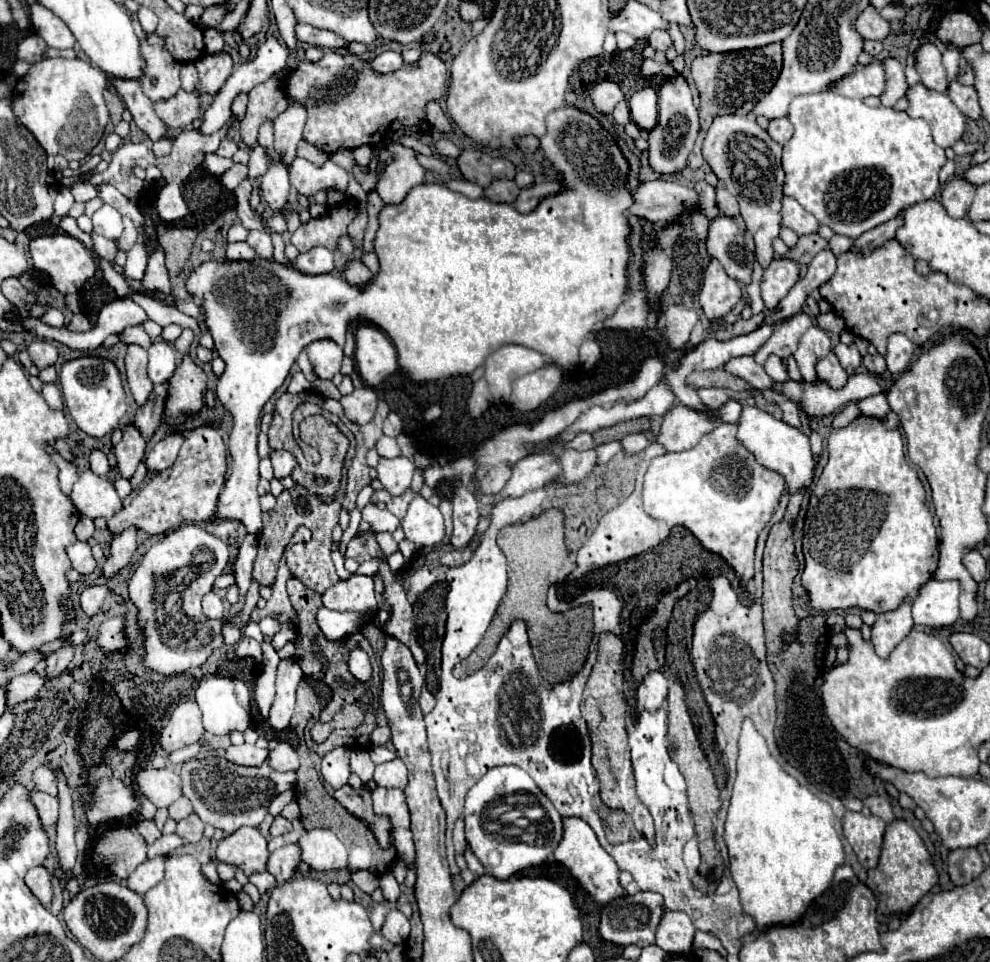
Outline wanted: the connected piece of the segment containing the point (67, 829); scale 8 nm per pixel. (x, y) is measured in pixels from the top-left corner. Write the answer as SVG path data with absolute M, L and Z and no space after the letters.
M56 768L58 772L58 798L60 798L60 818L58 818L58 830L56 830L56 850L60 856L60 866L64 870L66 876L70 876L70 882L66 884L66 890L76 895L80 890L80 882L78 878L72 876L72 868L76 864L76 844L74 844L74 832L76 832L76 824L74 824L74 804L72 804L72 792L70 786L66 782L66 776L62 772L62 768Z

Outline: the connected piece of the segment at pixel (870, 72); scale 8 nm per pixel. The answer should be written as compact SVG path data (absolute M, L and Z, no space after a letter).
M878 60L862 66L856 72L836 80L836 84L830 84L830 90L840 96L860 100L866 96L880 96L884 90L884 66Z

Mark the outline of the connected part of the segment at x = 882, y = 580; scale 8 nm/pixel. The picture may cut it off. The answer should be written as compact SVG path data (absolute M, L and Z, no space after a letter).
M858 416L846 428L832 430L828 438L828 464L824 466L810 496L816 500L814 512L804 518L804 572L802 586L808 594L810 608L828 610L872 610L876 614L896 610L906 598L912 602L920 588L932 578L938 566L938 536L932 514L926 506L926 492L904 456L904 442L898 430L884 428L882 420Z

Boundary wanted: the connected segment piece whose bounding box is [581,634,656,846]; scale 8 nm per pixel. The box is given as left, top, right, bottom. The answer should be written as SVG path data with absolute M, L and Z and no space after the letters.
M602 634L600 636L600 648L598 648L598 662L592 668L592 674L586 682L582 698L582 716L588 724L590 740L592 740L592 766L596 770L596 776L600 780L600 798L608 808L624 810L632 816L636 830L654 846L654 822L648 812L648 808L636 798L636 786L634 786L634 774L630 750L628 750L628 734L624 728L626 720L626 700L622 694L624 678L620 670L622 660L622 640L614 634Z

